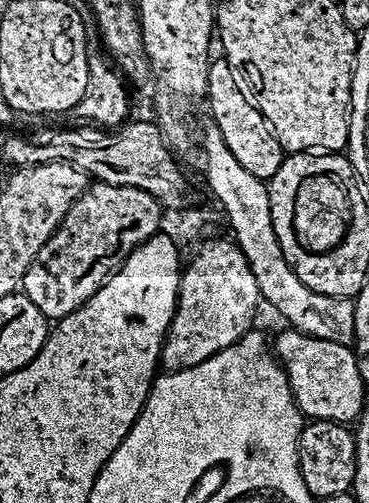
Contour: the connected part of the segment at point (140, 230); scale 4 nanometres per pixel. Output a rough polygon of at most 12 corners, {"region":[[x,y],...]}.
{"region":[[93,183],[23,282],[46,319],[83,304],[161,225],[147,191]]}

